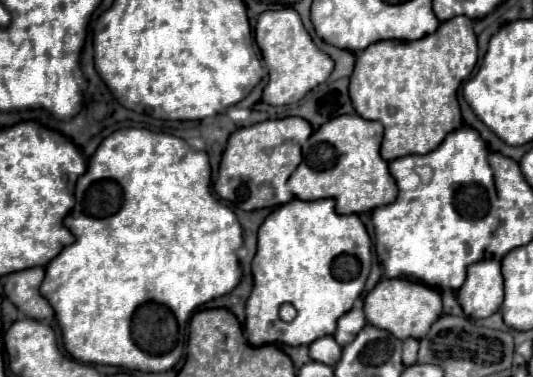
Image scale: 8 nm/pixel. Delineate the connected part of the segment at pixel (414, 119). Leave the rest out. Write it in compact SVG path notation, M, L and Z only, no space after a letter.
M466 16L442 22L434 34L428 34L414 42L382 40L370 44L366 50L356 54L356 68L350 76L350 98L356 112L366 120L378 120L384 126L380 154L384 160L394 160L408 154L428 154L440 146L440 142L452 130L462 126L460 106L458 106L458 86L474 70L478 60L476 34L472 30L472 20Z

